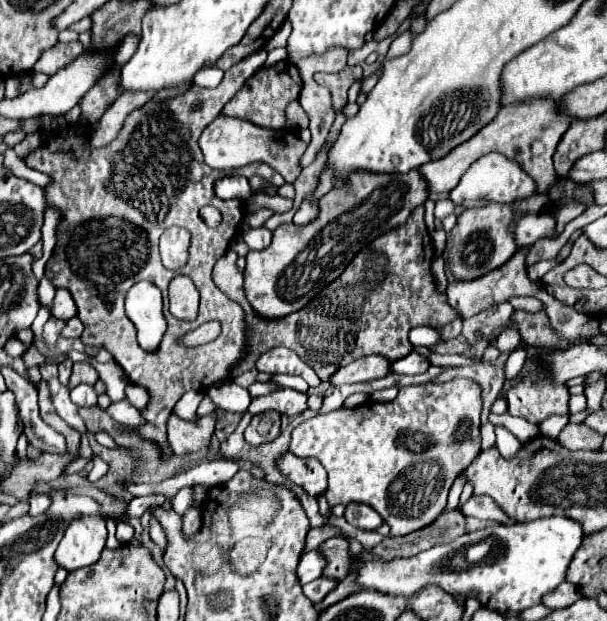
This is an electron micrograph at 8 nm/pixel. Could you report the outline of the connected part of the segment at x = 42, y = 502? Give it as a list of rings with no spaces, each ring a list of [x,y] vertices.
[[[30,493],[30,515],[42,515],[50,507],[50,497],[44,493]]]

